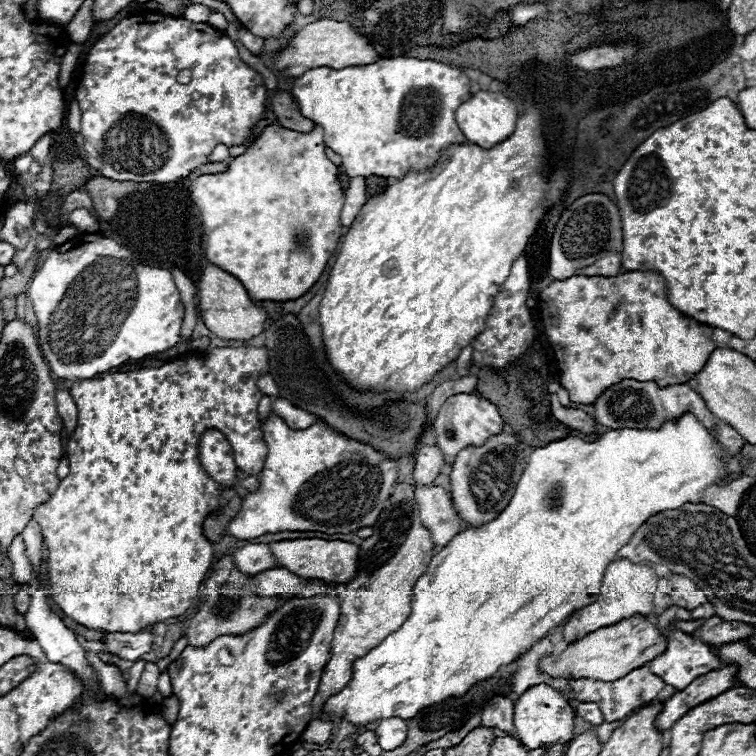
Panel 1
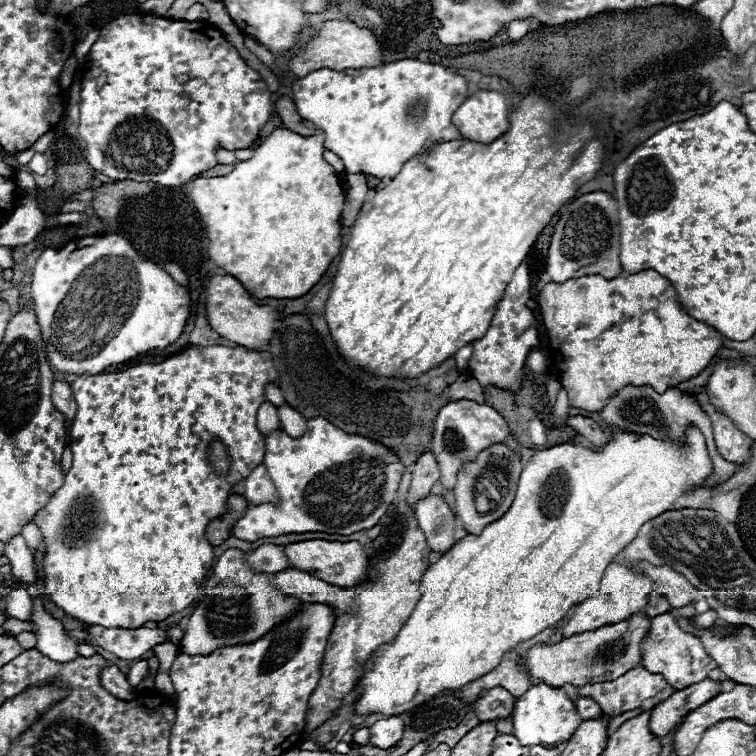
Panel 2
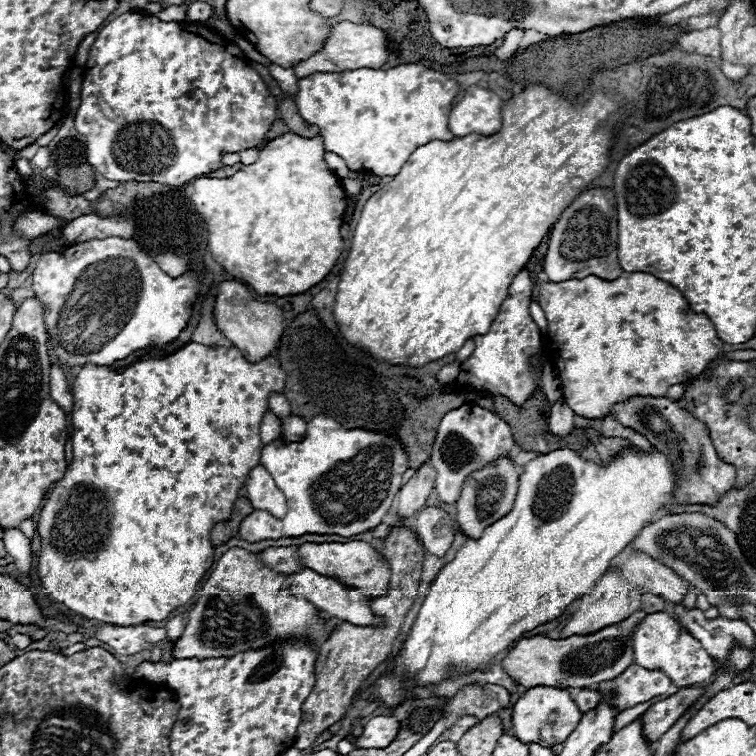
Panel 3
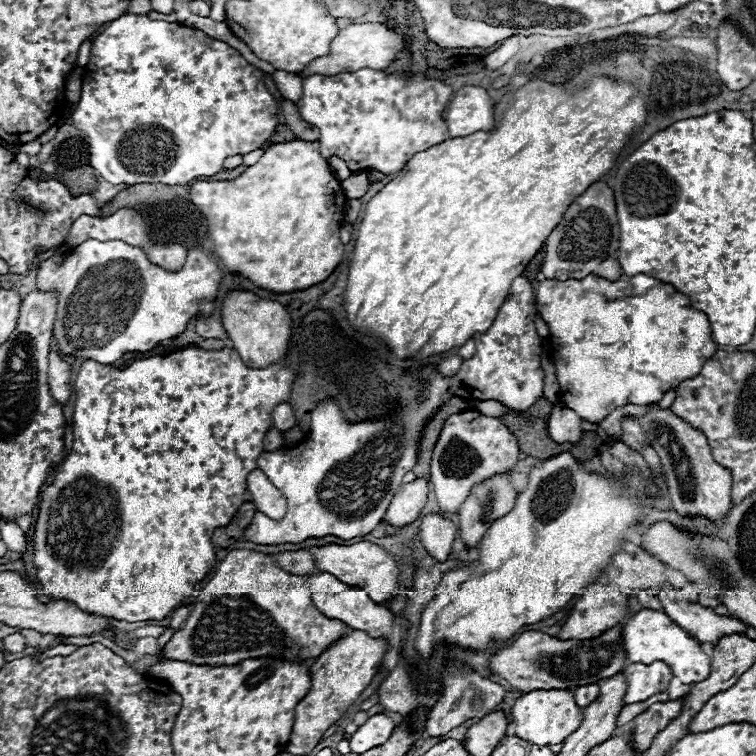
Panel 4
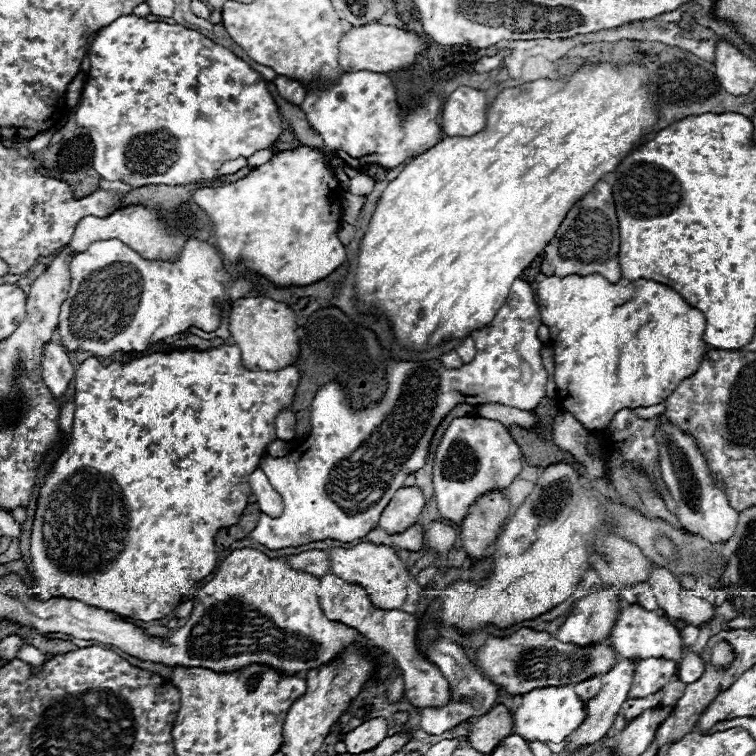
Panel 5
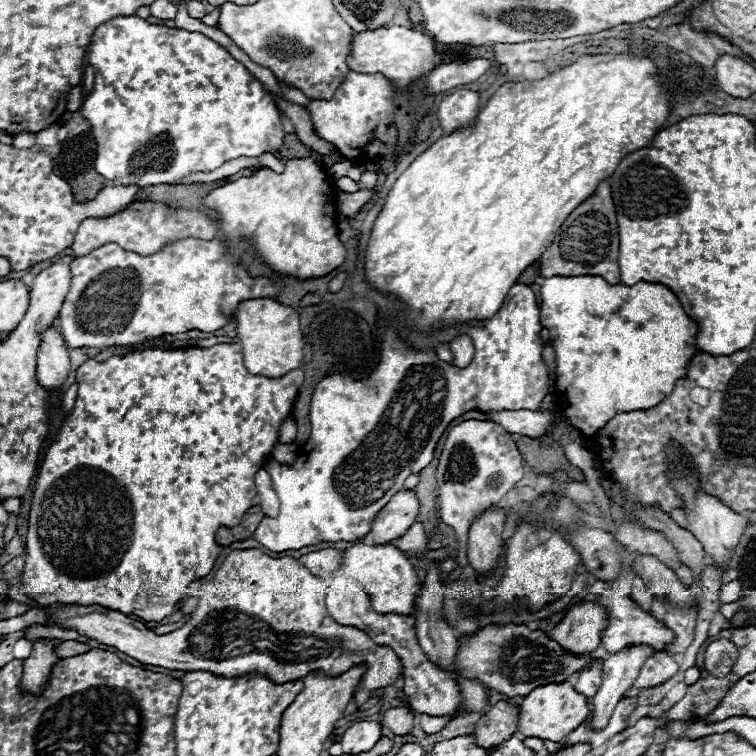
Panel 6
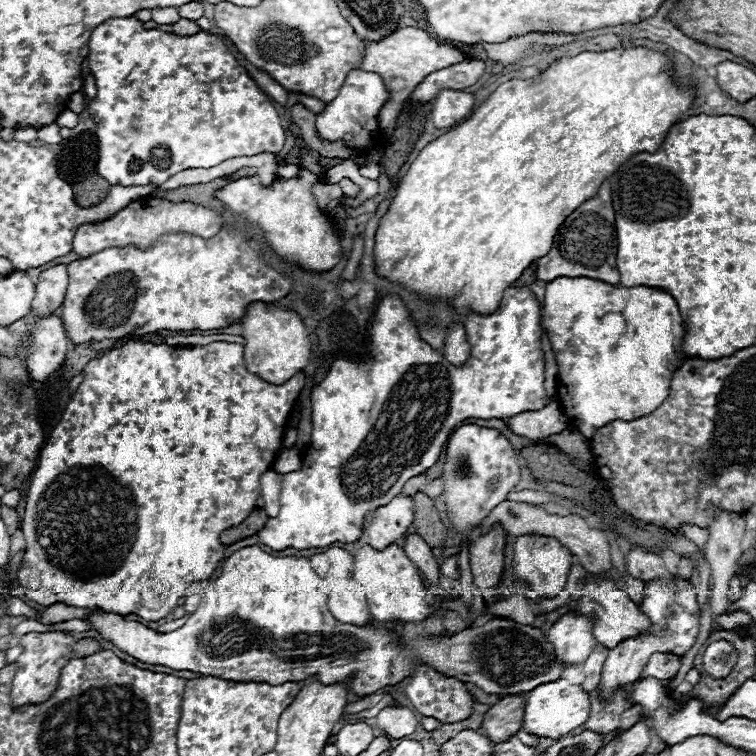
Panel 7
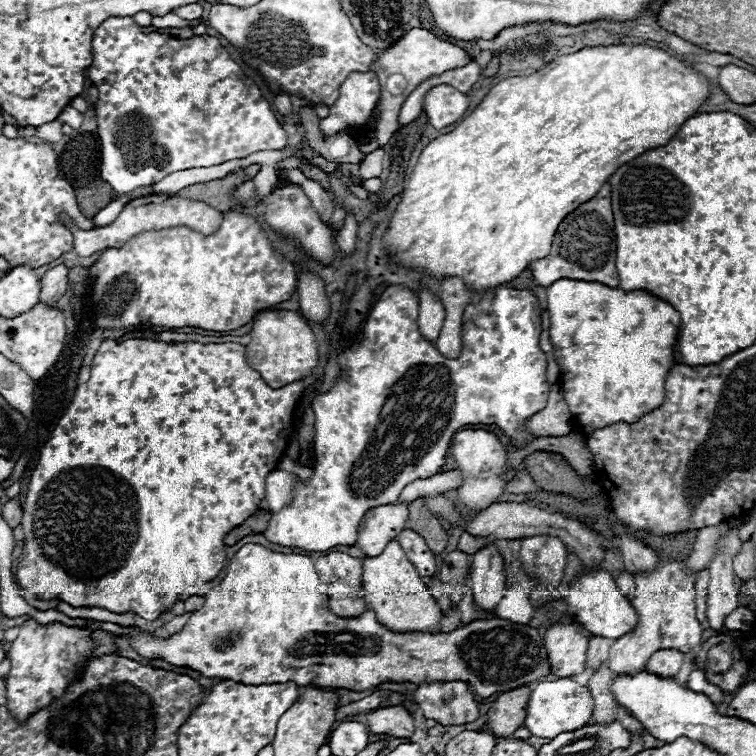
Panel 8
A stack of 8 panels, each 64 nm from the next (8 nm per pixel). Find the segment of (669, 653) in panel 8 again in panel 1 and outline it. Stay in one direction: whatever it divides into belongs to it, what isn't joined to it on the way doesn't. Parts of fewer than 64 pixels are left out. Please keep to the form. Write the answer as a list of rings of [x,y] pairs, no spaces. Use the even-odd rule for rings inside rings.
[[[648,666],[636,668],[636,670],[632,670],[628,676],[622,676],[620,680],[614,680],[614,682],[588,680],[588,678],[578,678],[578,680],[576,680],[576,678],[570,678],[568,684],[570,684],[570,688],[572,688],[572,692],[574,692],[574,698],[576,698],[578,702],[580,702],[580,700],[592,700],[594,704],[600,704],[600,710],[604,712],[604,720],[606,720],[606,722],[624,720],[624,716],[628,716],[634,708],[642,706],[644,702],[648,703],[645,703],[643,706],[656,704],[656,702],[664,702],[677,692],[677,689],[675,690],[673,686],[664,684],[664,680],[660,680],[656,674],[652,674]]]

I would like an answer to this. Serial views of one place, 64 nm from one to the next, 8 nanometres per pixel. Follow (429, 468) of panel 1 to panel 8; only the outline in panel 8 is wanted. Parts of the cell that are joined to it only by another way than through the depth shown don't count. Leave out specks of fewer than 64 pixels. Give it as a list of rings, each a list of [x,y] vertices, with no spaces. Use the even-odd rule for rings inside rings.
[[[396,502],[372,508],[364,514],[356,544],[366,556],[378,556],[390,540],[394,540],[408,522],[410,504]]]

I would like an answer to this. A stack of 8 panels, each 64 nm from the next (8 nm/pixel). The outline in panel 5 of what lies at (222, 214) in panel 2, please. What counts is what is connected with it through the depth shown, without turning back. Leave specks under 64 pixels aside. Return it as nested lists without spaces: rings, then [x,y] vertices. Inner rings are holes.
[[[300,144],[292,150],[278,150],[266,164],[254,166],[244,178],[222,186],[198,188],[192,198],[212,222],[216,248],[222,254],[222,260],[228,264],[242,262],[248,272],[266,278],[274,286],[314,284],[346,260],[346,248],[338,240],[344,190],[340,188],[334,172],[328,168],[326,158],[316,148]]]

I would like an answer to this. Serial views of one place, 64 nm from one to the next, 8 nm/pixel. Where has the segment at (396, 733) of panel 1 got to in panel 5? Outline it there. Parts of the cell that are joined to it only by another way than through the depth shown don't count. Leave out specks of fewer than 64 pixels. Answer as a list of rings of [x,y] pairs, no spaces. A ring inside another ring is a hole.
[[[370,718],[362,722],[358,728],[350,730],[344,736],[346,750],[350,754],[360,754],[366,750],[372,750],[376,744],[380,744],[388,736],[388,720],[386,718]]]

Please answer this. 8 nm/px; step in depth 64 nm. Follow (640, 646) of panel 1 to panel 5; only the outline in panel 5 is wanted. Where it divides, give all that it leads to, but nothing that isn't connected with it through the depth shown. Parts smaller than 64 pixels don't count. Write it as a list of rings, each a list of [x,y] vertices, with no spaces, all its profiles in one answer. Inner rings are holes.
[[[520,628],[506,638],[488,638],[484,648],[476,656],[476,664],[480,670],[498,684],[504,692],[516,696],[526,694],[534,688],[548,688],[548,686],[566,686],[578,684],[580,680],[588,680],[588,676],[600,676],[616,664],[618,654],[612,646],[604,642],[578,646],[578,644],[564,644],[556,640],[552,634],[536,632],[530,628]]]

